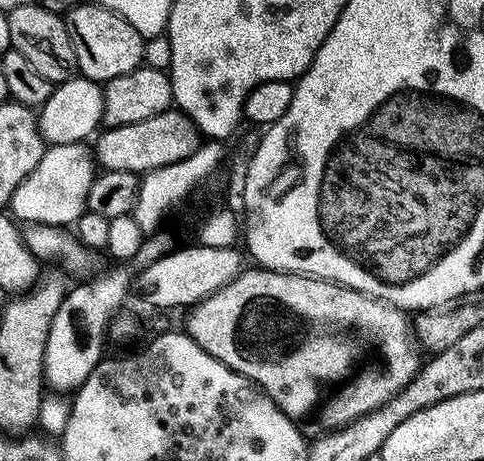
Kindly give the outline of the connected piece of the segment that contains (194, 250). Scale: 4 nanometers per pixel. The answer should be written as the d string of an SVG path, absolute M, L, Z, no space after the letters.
M194 245L187 246L184 250L173 249L171 253L154 260L149 268L138 275L137 286L151 297L153 305L160 306L163 310L171 310L174 306L189 308L241 273L238 249L229 246Z

